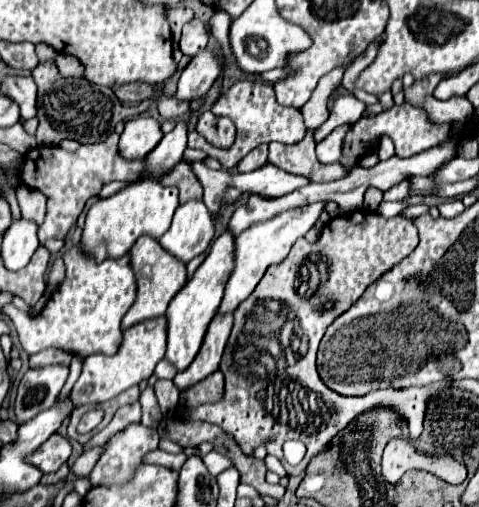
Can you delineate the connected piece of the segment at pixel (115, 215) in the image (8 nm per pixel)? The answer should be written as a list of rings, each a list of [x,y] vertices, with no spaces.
[[[142,180],[132,186],[126,186],[114,196],[98,200],[88,210],[80,248],[96,262],[102,262],[104,258],[120,258],[132,248],[132,244],[140,236],[152,236],[154,240],[160,240],[160,236],[168,230],[176,208],[178,190],[174,186],[162,186],[158,180]]]

